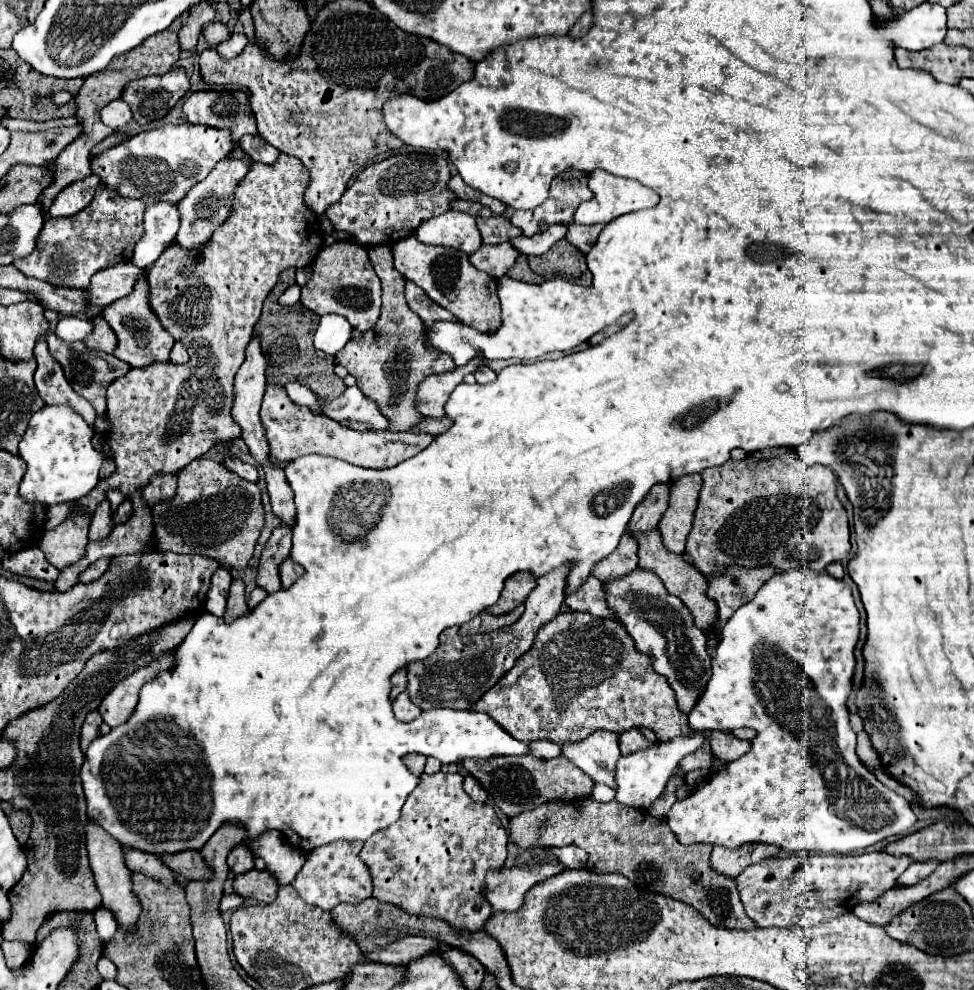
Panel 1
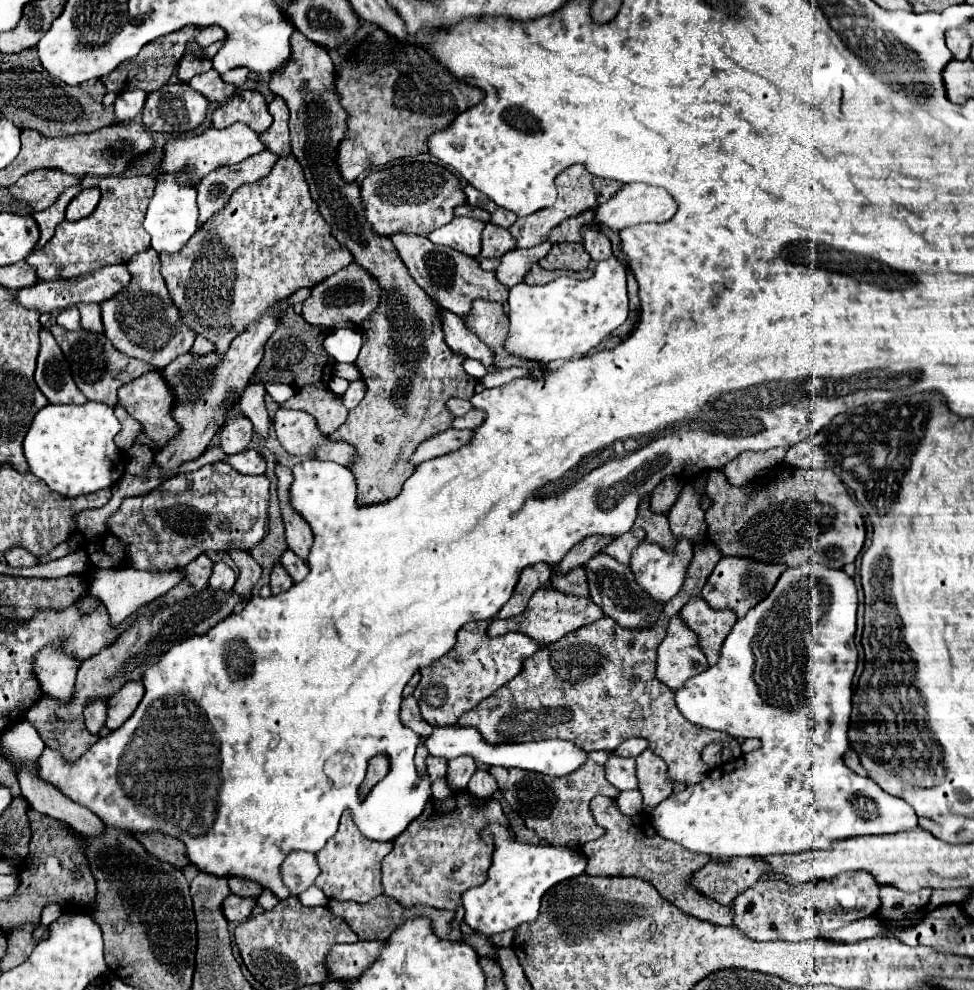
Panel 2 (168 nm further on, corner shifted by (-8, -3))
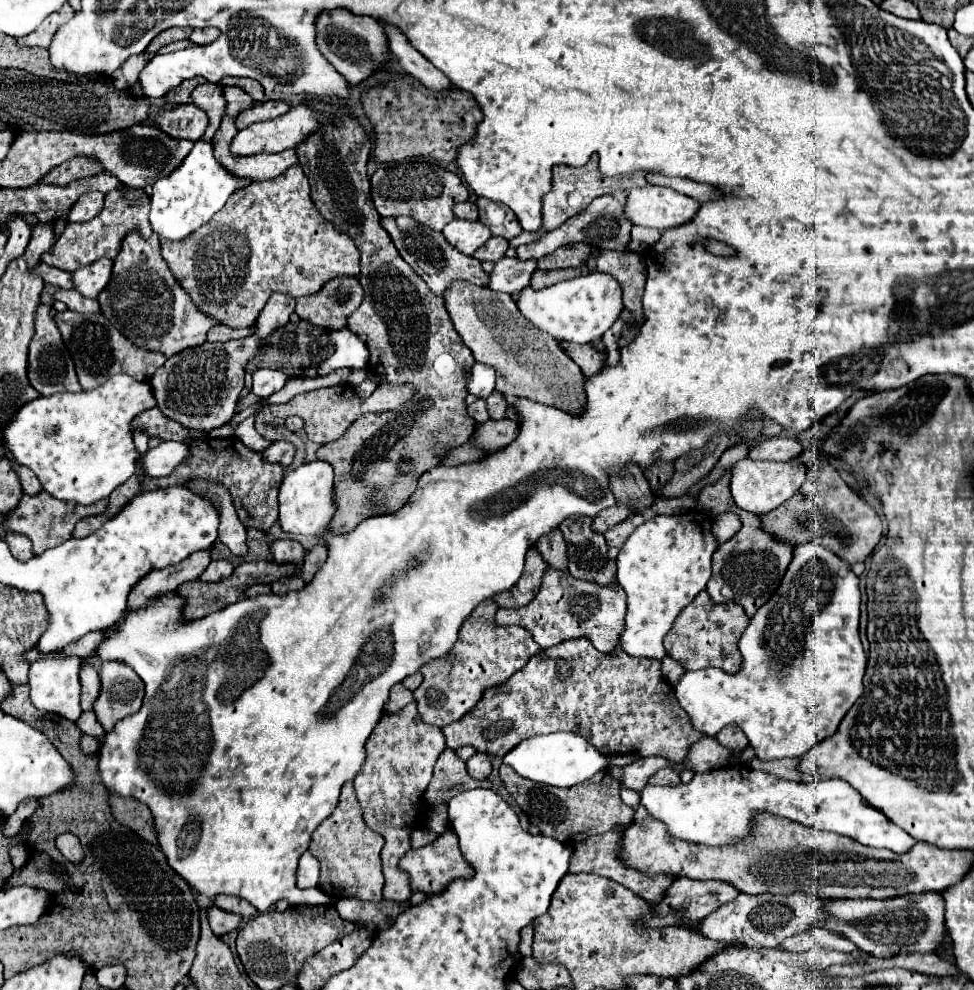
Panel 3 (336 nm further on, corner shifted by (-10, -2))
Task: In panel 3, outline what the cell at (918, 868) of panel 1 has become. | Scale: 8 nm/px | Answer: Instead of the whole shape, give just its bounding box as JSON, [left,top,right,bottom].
[817,893,945,957]

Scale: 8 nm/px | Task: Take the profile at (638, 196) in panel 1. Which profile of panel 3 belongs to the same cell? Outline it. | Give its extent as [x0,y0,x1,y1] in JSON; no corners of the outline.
[625,185,699,229]

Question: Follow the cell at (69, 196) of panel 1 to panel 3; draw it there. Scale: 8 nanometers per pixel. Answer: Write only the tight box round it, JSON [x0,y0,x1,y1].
[69,193,105,221]

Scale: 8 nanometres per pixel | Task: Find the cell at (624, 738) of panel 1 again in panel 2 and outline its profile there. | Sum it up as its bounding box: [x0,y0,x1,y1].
[637,748,673,812]

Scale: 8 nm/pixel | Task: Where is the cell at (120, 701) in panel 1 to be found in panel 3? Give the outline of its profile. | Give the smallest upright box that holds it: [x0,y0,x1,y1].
[93,661,145,733]

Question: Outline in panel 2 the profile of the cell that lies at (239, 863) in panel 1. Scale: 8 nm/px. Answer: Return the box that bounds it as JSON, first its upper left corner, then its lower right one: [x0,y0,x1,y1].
[229,876,261,898]

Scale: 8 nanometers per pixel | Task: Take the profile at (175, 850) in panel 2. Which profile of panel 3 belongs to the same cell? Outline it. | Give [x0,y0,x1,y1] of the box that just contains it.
[109,793,155,843]

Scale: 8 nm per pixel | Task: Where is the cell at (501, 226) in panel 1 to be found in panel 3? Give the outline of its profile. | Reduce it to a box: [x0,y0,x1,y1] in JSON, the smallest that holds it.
[473,237,509,261]

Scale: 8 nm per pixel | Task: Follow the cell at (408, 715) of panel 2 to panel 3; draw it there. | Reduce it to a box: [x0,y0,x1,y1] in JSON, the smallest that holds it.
[355,703,445,901]

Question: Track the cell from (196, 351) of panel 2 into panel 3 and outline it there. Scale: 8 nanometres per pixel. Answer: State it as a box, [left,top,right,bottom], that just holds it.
[207,325,255,341]

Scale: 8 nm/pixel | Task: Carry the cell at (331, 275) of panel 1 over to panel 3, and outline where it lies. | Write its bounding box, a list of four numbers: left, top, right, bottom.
[295,277,363,329]

